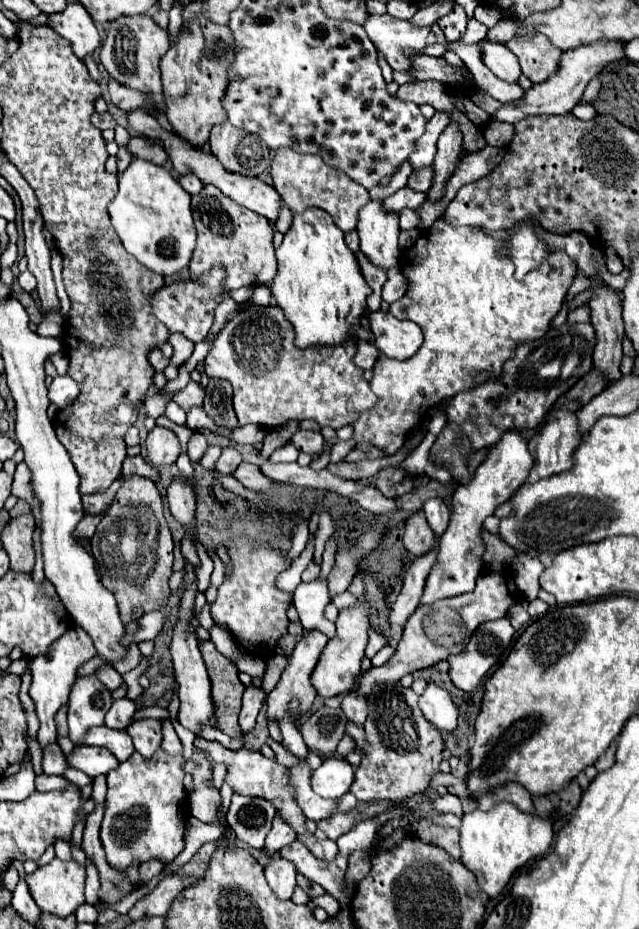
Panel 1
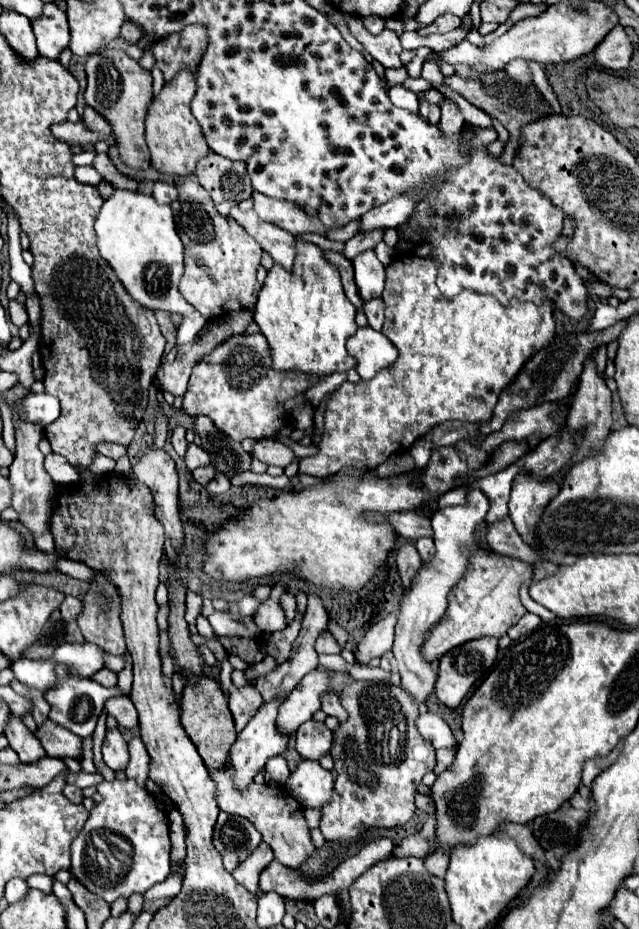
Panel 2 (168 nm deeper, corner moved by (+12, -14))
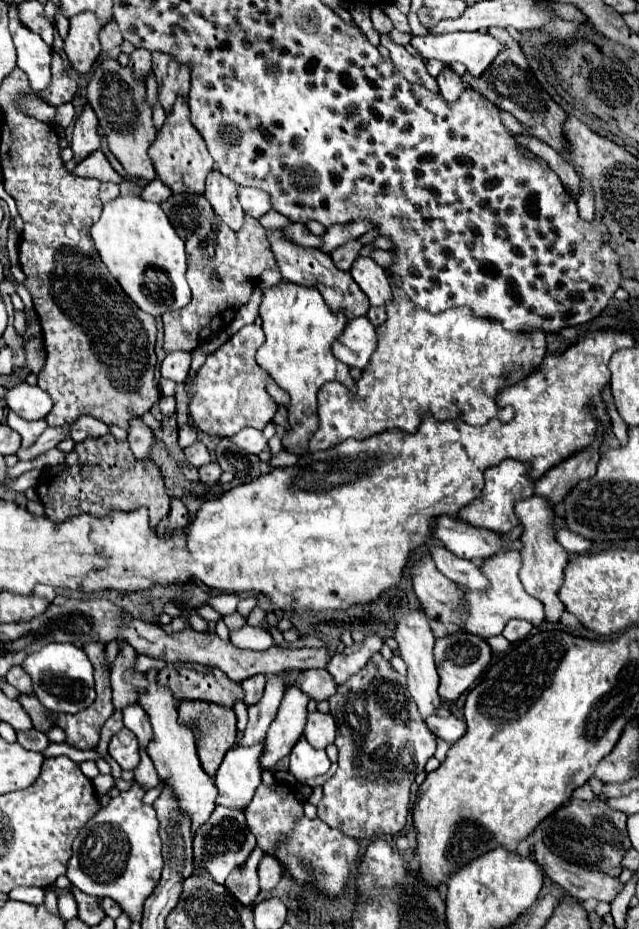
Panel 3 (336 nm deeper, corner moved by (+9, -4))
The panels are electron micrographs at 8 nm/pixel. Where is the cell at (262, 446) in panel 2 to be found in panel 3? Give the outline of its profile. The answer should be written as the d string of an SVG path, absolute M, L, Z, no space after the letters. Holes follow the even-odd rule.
M243 428L239 434L231 436L231 440L233 440L239 448L247 450L249 454L261 454L263 450L269 448L269 440L267 440L267 438L263 436L263 432L257 430L257 428Z

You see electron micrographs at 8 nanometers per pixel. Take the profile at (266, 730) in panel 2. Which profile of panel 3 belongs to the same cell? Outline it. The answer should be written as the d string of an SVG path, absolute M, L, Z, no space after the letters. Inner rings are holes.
M265 742L253 746L233 746L227 750L217 774L215 784L219 790L217 804L231 808L245 808L257 786L261 784L261 756Z

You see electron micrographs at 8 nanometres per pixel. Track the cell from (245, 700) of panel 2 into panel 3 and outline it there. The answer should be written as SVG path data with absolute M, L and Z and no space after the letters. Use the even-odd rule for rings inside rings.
M259 674L259 676L251 676L247 680L241 682L241 688L243 688L243 702L245 706L253 706L255 702L259 702L259 698L263 696L263 686L265 686L265 676Z

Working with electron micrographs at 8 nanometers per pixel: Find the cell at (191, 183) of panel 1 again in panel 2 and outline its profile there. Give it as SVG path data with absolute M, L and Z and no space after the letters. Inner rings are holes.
M156 182L154 184L154 190L152 190L152 196L158 204L172 204L178 196L176 192L176 186L172 184L166 184L166 182Z

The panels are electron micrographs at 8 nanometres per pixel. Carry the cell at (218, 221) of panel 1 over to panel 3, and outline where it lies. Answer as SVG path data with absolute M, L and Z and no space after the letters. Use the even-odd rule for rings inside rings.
M171 194L163 202L165 214L171 218L171 224L185 240L187 250L187 282L193 292L191 304L181 310L163 314L165 328L165 352L175 350L193 350L211 334L219 332L221 326L229 324L243 304L247 304L257 276L265 268L275 268L275 258L267 242L267 232L259 220L245 214L245 224L241 230L231 230L219 214L211 208L203 194Z

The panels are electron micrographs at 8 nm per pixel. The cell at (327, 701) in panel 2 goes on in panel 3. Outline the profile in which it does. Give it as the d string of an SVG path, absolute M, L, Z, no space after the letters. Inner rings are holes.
M315 668L315 670L305 670L303 672L303 680L299 682L299 686L303 686L303 690L317 702L321 700L329 700L331 696L335 696L337 692L337 684L331 678L331 674L327 670Z

